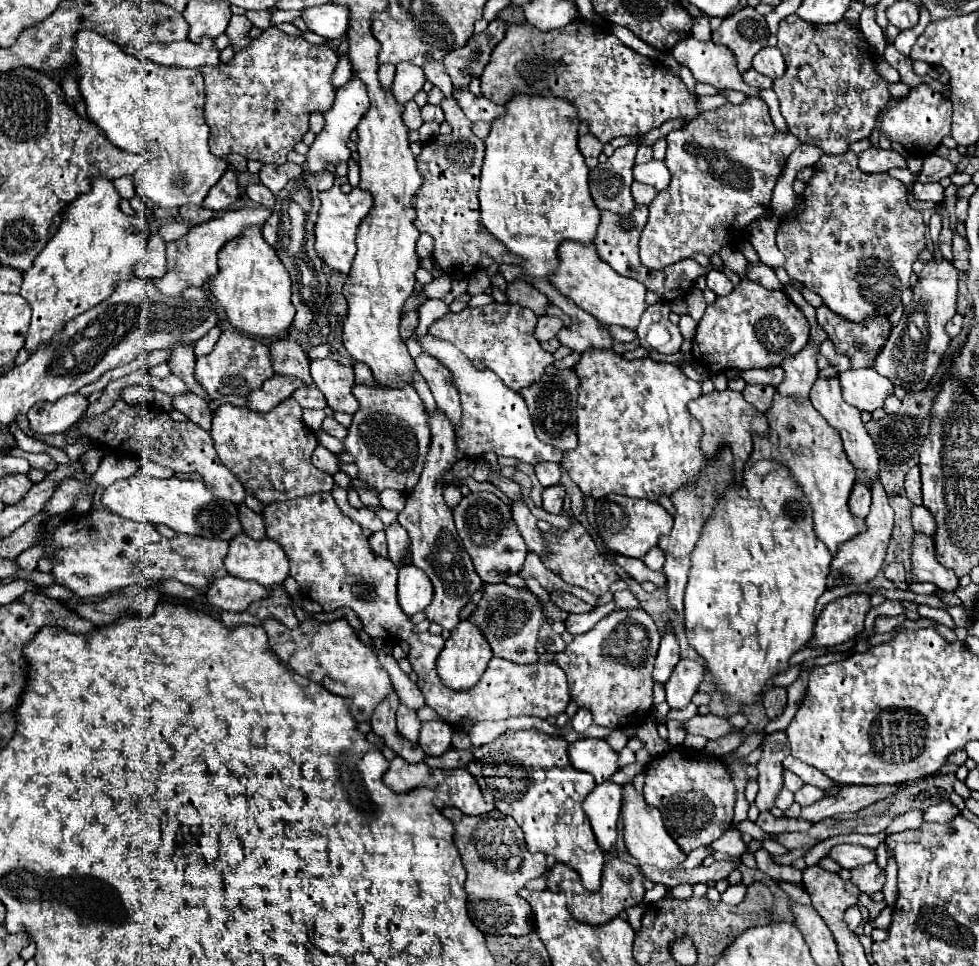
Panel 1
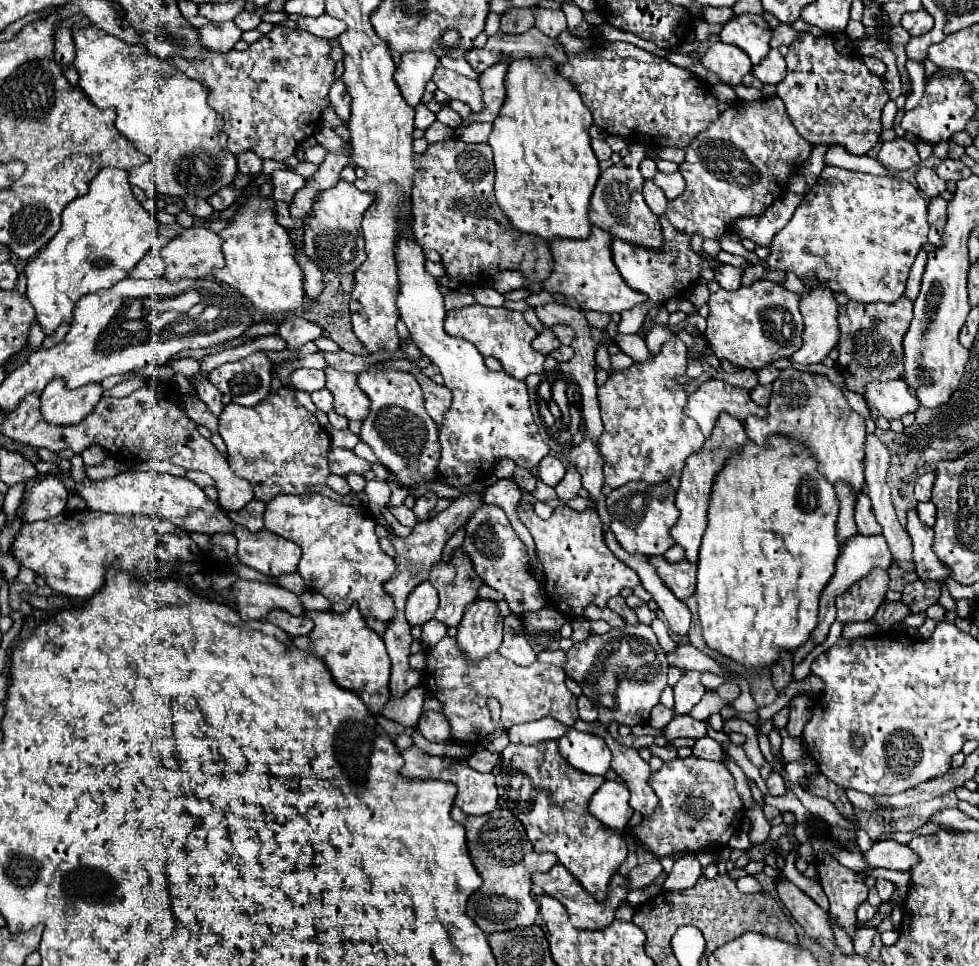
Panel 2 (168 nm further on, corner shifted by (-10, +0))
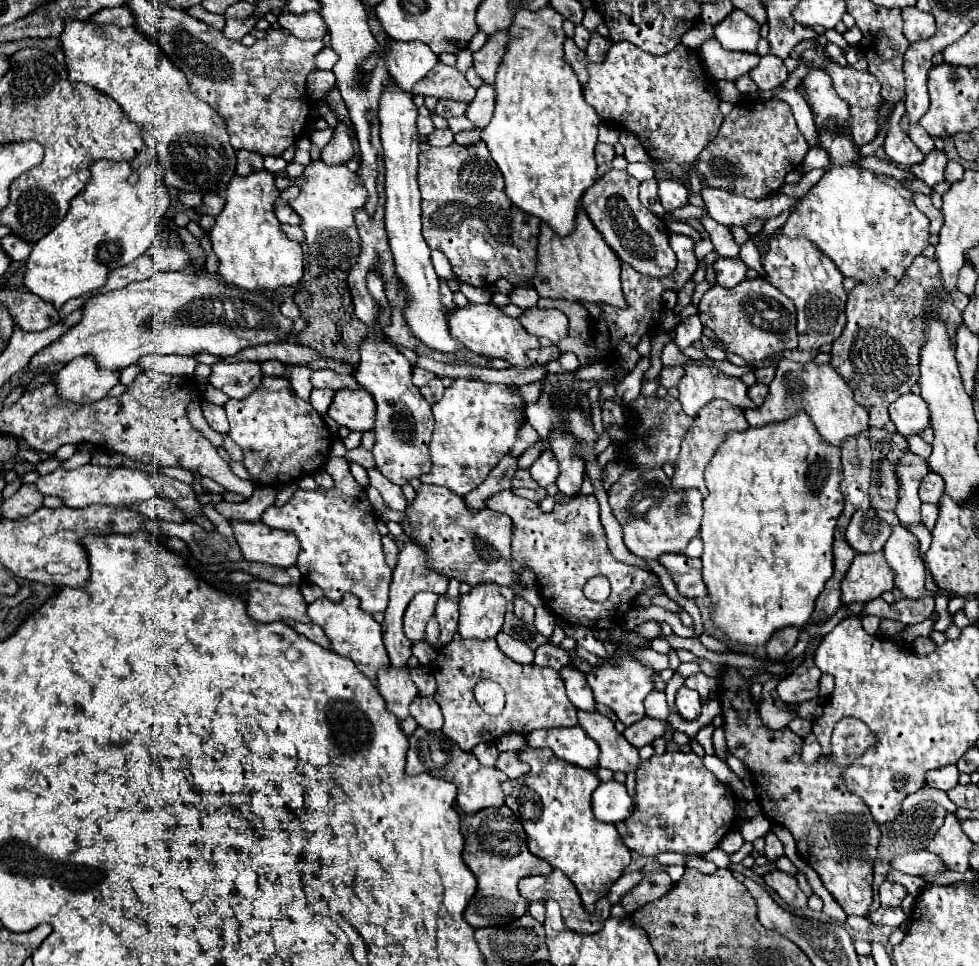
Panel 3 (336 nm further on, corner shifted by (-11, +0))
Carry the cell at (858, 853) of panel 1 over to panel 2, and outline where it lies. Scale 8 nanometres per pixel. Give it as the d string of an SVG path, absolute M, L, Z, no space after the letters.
M877 841L863 853L869 867L885 867L897 871L909 871L917 863L917 855L897 841Z

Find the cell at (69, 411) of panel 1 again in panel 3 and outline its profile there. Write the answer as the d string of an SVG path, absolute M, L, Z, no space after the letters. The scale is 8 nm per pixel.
M92 355L72 359L72 363L66 363L62 371L54 373L54 385L58 387L58 395L68 401L86 397L92 399L90 403L94 403L106 397L106 393L118 383L120 371L100 371L100 367L92 363Z

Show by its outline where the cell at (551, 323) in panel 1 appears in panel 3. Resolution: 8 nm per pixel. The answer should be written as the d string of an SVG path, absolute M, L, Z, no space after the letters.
M540 347L540 349L530 349L528 351L528 359L532 361L532 365L546 365L552 359L558 359L560 351L558 347Z

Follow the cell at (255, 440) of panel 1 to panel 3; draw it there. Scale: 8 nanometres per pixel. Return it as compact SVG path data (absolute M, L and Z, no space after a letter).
M262 375L260 387L256 387L248 399L230 399L224 411L230 421L230 437L244 451L244 465L260 485L280 489L306 473L312 475L322 469L330 455L332 435L322 415L308 401L298 397L284 377Z

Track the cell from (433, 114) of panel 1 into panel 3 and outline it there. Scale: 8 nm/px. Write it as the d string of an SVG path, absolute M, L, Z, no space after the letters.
M452 117L452 119L448 119L448 125L450 125L450 131L452 131L452 133L476 129L476 125L472 125L466 117Z

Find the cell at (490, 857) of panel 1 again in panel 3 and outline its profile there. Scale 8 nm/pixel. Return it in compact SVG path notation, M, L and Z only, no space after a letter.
M502 805L482 809L474 815L462 815L460 825L466 839L462 859L478 881L478 889L464 913L466 921L474 929L480 929L510 923L512 919L526 915L528 901L518 893L518 881L528 875L548 875L552 867L528 851L526 833L518 817Z

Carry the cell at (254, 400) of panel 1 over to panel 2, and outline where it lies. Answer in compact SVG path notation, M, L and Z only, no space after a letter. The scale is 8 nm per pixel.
M297 369L289 375L289 387L297 391L313 393L325 387L325 373L317 369Z

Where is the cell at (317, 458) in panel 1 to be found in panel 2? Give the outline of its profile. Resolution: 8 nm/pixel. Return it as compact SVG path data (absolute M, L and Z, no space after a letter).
M331 449L329 451L329 469L335 475L349 475L349 473L365 473L369 471L369 461L359 459L351 449Z

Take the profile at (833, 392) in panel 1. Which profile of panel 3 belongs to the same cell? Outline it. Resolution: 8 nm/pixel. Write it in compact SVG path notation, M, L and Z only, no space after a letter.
M892 527L892 535L884 545L888 565L894 569L894 585L906 599L918 599L930 595L924 587L926 565L920 559L920 543L904 527Z

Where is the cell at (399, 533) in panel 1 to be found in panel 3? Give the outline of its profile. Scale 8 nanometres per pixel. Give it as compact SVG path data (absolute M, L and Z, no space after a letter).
M372 469L368 471L368 479L370 479L370 485L376 487L382 495L382 499L386 501L386 505L390 509L396 509L396 511L404 511L406 509L406 497L402 495L402 489L396 487L394 483L390 483L384 475L380 475L378 469Z

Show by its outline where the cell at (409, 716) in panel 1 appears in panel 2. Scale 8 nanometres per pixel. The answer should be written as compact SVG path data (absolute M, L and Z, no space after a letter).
M413 687L411 691L407 691L405 697L389 701L383 709L383 715L387 719L393 719L397 723L401 723L403 727L415 727L421 713L423 713L423 699L427 697L425 687Z

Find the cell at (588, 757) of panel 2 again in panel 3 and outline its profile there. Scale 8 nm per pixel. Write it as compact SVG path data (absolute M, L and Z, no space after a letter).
M576 725L576 727L558 727L558 729L538 729L532 731L526 737L530 747L542 749L548 747L552 749L560 759L584 767L584 769L592 769L598 765L598 755L600 755L600 747L594 739L590 739L586 735L586 731Z

